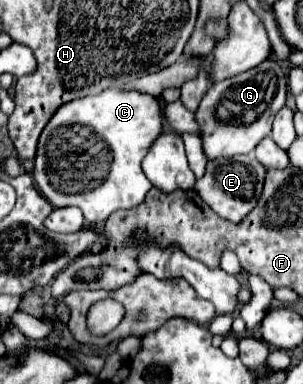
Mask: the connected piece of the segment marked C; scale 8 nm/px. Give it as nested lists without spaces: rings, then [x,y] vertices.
[[[104,89],[94,97],[82,97],[78,101],[70,101],[54,113],[46,129],[42,131],[32,177],[38,189],[42,191],[42,195],[54,207],[76,205],[82,209],[86,221],[104,223],[114,211],[130,209],[144,201],[152,185],[146,179],[140,163],[150,151],[152,143],[162,135],[162,127],[164,127],[164,113],[160,107],[160,99],[148,93]]]

